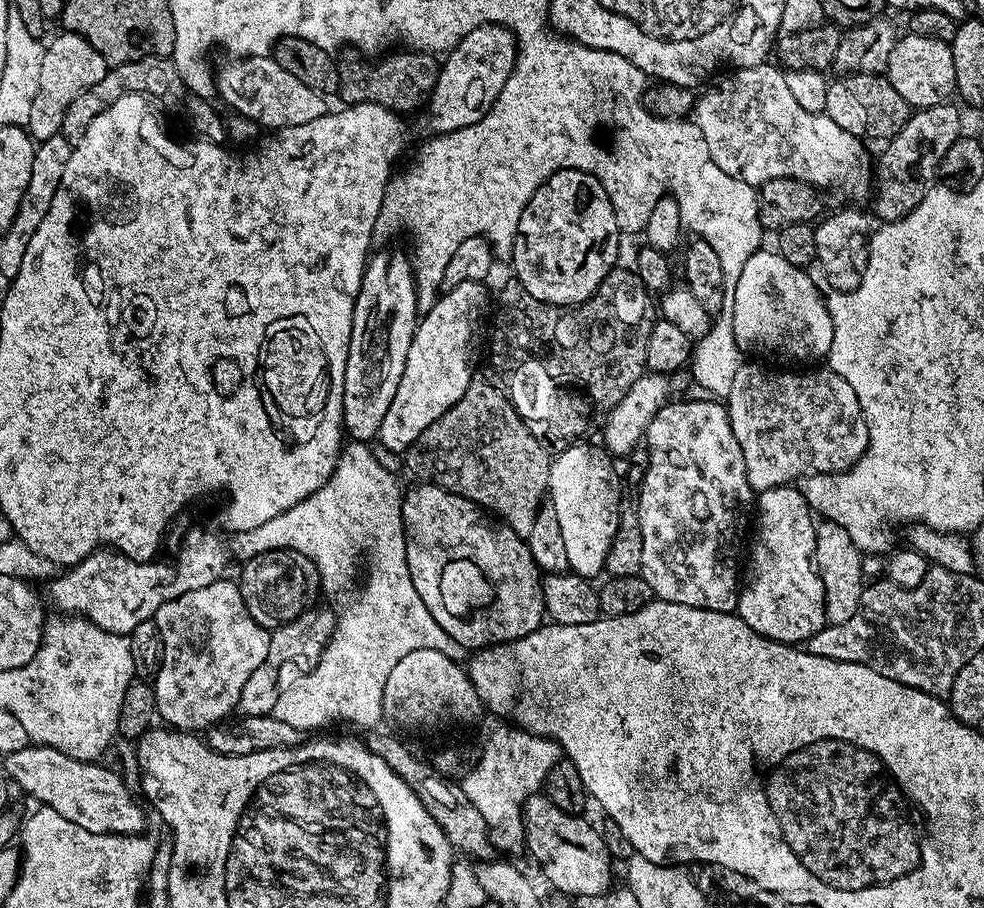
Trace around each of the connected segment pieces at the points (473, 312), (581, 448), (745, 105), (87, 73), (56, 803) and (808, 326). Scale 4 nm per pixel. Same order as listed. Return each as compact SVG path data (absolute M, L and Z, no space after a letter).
M464 281L443 293L436 303L419 317L414 338L408 343L406 366L400 375L398 390L390 402L390 410L386 410L386 418L382 418L378 437L381 449L397 454L407 452L418 434L422 434L422 430L438 422L438 418L442 418L442 414L446 414L446 410L450 410L450 406L454 406L454 402L458 402L462 394L466 394L474 379L472 359L476 356L476 343L480 340L480 323L484 320L484 311L487 308L489 311L490 308L490 296L488 300L488 292L484 287L485 285L478 281Z
M572 442L560 453L553 455L550 460L550 474L548 475L548 491L550 507L554 514L558 514L558 527L562 530L563 544L566 545L569 569L577 576L596 578L604 572L606 554L610 554L610 546L614 534L620 525L622 509L620 509L620 476L612 465L613 457L599 443Z
M775 63L736 68L733 73L722 77L713 88L700 92L695 101L694 121L702 128L710 158L719 170L753 186L761 186L778 172L780 179L801 180L817 190L836 188L844 202L858 202L854 200L864 200L867 196L869 199L874 188L874 160L868 157L861 137L847 133L825 114L809 110L795 99L786 86L785 73Z
M67 30L61 31L61 33L61 36L56 36L49 42L48 48L43 49L44 57L41 64L42 74L38 83L38 94L34 94L34 102L30 102L30 118L26 125L26 131L36 142L54 138L65 131L70 106L79 96L91 90L98 82L102 82L102 78L106 78L110 67L108 61L102 58L102 54L98 54L98 50L94 50L94 46L90 46L90 42L86 42L86 38Z
M30 746L10 754L6 764L7 775L17 789L20 787L26 795L33 796L37 805L58 810L66 822L74 822L74 826L82 826L90 834L134 836L145 831L145 805L139 799L136 801L123 778L103 768L103 763L75 760L53 748Z
M776 250L756 251L742 266L737 285L730 292L730 315L737 347L753 348L760 356L781 360L784 366L823 361L830 342L834 342L834 326L825 297L801 265L786 262Z

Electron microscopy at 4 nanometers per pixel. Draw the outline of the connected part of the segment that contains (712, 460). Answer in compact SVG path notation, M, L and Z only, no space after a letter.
M715 399L684 400L681 404L665 403L656 413L656 417L648 424L646 445L648 444L648 469L644 472L644 481L640 484L640 505L634 508L634 514L640 519L642 530L642 566L640 577L650 586L653 597L657 600L674 602L678 606L694 606L702 610L715 612L736 612L736 604L740 601L742 587L742 556L740 560L740 543L744 540L744 523L748 520L748 507L753 507L754 493L746 478L746 462L742 458L742 450L738 446L738 438L734 438L734 430L730 426L727 407L723 403L715 404Z

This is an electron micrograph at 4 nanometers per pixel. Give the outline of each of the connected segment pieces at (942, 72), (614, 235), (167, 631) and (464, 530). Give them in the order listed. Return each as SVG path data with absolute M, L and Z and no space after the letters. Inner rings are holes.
M905 33L897 39L890 52L886 75L894 90L905 98L909 109L945 103L953 97L956 89L952 47L945 40Z
M562 169L549 177L528 199L528 205L522 210L522 218L518 218L510 263L516 271L513 272L515 279L534 298L544 300L547 304L575 306L591 298L606 274L617 267L616 255L620 252L620 240L622 233L603 185L581 169Z
M228 579L215 580L210 586L202 586L202 590L190 590L163 604L155 614L164 643L162 666L154 678L156 711L165 725L177 730L196 734L227 721L227 716L237 711L242 686L266 658L270 645L269 629L250 618L250 610L246 610L246 602L242 602L239 583Z
M420 482L415 486L417 488L412 488L409 492L407 489L403 493L400 505L400 513L404 523L406 562L410 578L414 582L414 590L418 590L418 598L422 598L422 602L426 602L426 610L430 610L430 614L434 616L434 622L438 622L438 626L442 626L442 630L446 630L446 634L450 634L450 638L454 638L454 642L458 642L465 650L479 650L494 644L509 644L512 640L537 632L546 620L542 573L537 568L534 558L531 557L525 537L518 535L507 524L497 522L491 515L486 514L485 509L479 507L472 500L468 500L465 496L447 492L445 488L439 488L436 484Z

